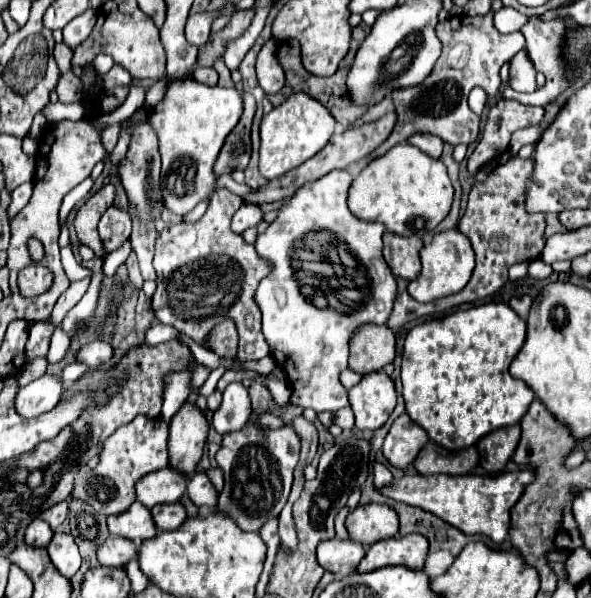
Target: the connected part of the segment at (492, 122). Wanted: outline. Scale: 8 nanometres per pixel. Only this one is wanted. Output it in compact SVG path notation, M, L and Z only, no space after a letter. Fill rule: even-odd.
M499 99L489 107L487 123L483 129L483 137L469 157L469 173L475 175L485 163L503 155L509 147L511 133L523 127L537 125L543 119L543 107L523 105L519 101Z

